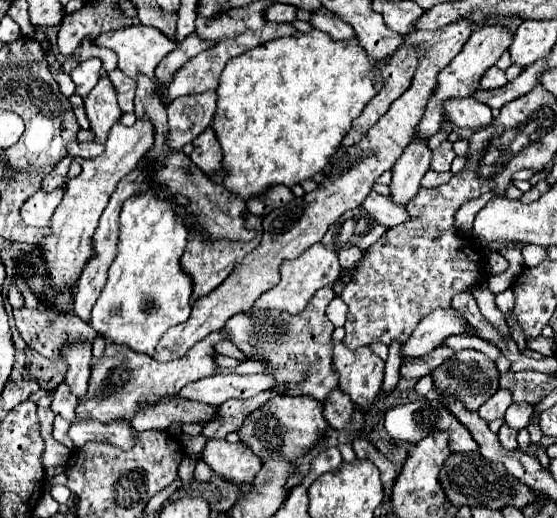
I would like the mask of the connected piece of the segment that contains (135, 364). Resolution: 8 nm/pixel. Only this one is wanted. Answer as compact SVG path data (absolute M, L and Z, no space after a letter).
M215 331L203 341L195 343L187 351L187 355L169 363L159 363L149 355L135 353L131 347L117 347L117 343L109 343L103 357L95 365L91 365L89 387L85 399L81 399L75 407L75 421L83 421L87 419L87 415L91 421L99 423L129 421L137 413L137 407L159 403L163 397L175 397L187 383L211 377L215 373L217 365L213 361L213 343L223 339L227 339L227 335L223 331Z

